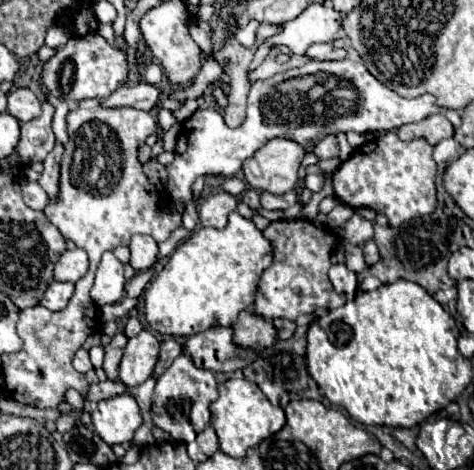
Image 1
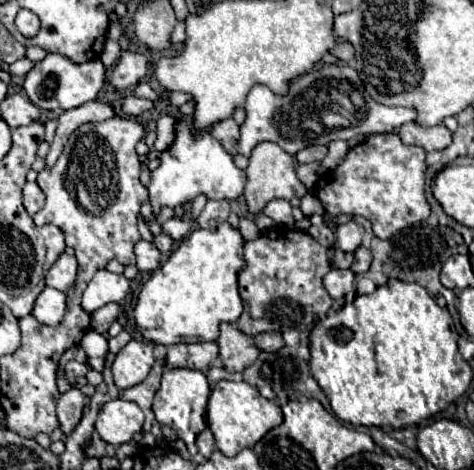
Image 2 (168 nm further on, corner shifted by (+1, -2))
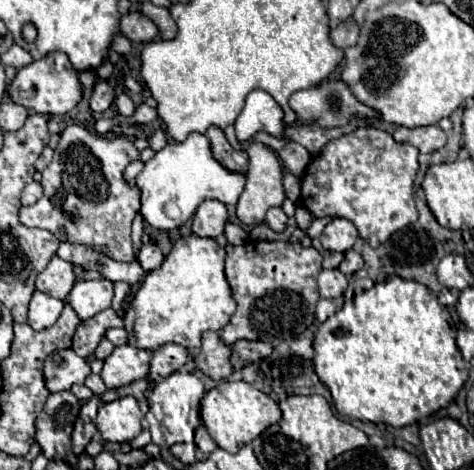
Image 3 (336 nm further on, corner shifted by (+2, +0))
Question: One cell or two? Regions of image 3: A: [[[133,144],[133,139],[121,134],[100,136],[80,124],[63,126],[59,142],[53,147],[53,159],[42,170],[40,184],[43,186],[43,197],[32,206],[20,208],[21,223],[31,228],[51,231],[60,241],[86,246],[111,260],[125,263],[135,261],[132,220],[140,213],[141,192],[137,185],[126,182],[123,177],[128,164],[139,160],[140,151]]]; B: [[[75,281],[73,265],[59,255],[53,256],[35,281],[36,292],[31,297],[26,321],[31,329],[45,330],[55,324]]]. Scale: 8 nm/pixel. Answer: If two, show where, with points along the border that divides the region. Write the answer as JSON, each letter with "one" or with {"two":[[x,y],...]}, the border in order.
{"A":"one","B":{"two":[[36,290],[44,291],[63,301]]}}

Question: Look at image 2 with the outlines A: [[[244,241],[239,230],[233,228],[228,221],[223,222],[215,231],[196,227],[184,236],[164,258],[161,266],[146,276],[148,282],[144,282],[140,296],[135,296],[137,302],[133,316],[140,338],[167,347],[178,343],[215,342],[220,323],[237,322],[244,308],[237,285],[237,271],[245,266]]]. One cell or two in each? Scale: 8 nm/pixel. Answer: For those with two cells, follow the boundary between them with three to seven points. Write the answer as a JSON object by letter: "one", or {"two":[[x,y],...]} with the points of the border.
{"A":"one"}

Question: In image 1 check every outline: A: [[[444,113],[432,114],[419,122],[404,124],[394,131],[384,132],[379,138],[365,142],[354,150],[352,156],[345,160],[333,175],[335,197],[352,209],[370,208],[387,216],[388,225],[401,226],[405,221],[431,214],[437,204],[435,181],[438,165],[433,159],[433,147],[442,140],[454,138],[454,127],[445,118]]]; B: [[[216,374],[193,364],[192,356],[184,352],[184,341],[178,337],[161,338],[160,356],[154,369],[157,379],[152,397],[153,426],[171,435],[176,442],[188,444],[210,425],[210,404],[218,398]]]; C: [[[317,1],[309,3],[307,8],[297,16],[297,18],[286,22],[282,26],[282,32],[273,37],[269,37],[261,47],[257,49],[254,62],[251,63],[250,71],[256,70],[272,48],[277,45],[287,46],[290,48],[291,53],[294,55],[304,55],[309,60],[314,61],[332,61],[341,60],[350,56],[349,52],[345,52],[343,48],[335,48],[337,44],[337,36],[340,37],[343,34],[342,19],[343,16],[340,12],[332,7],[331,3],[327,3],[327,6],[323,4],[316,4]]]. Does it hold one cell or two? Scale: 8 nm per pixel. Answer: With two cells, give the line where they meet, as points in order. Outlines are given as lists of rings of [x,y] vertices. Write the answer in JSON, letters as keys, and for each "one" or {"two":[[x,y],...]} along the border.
{"A":{"two":[[395,130],[396,135],[400,139],[410,140],[420,137],[426,139],[433,146]]},"B":{"two":[[183,350],[169,365],[157,379]]},"C":{"two":[[334,43],[313,43],[304,54]]}}

